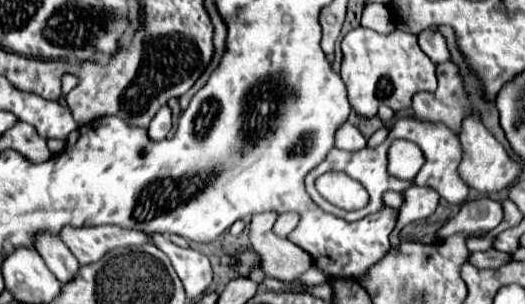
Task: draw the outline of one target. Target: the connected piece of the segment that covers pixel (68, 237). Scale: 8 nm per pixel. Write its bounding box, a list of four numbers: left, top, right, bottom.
[60,225,150,265]

